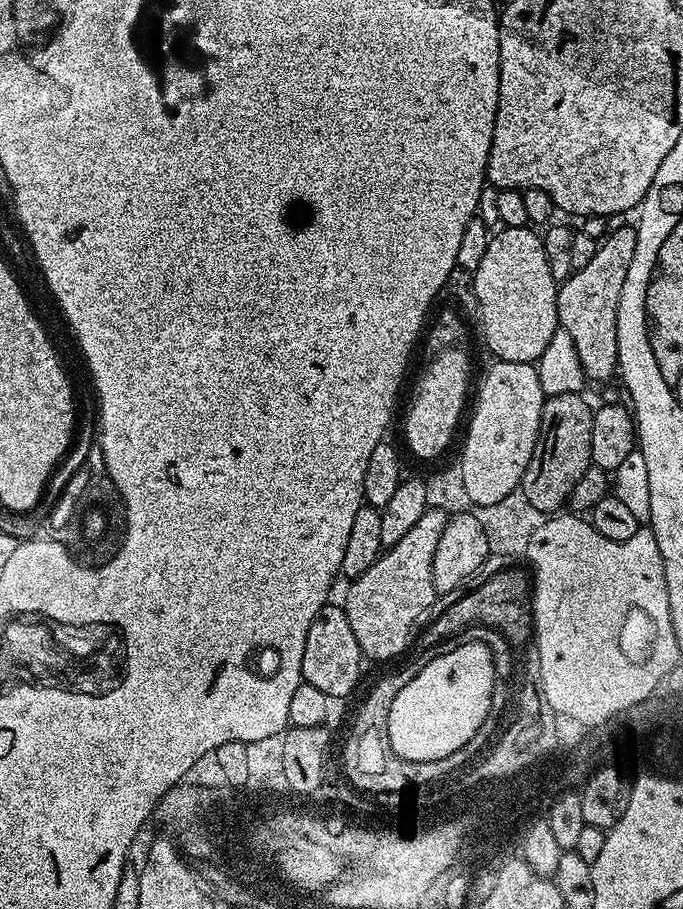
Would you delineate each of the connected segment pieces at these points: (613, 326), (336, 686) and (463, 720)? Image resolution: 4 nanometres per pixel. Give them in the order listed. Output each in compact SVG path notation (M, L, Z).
M635 227L616 228L607 233L599 241L597 253L586 266L573 271L567 280L556 290L556 319L559 327L570 334L574 347L578 350L578 359L582 362L582 370L589 381L608 380L618 372L618 302L622 294L622 286L626 283L626 273L630 270L630 262L634 262L634 246L638 246Z
M329 602L310 622L310 634L306 634L306 650L302 650L303 683L322 690L329 698L348 696L360 680L360 660L362 653L358 638L354 638L354 629L350 627L350 618L346 618L339 603Z
M482 643L462 644L449 653L429 661L422 671L402 687L389 712L389 746L401 761L430 763L433 760L455 757L463 750L488 716L492 691L498 683L491 650Z

